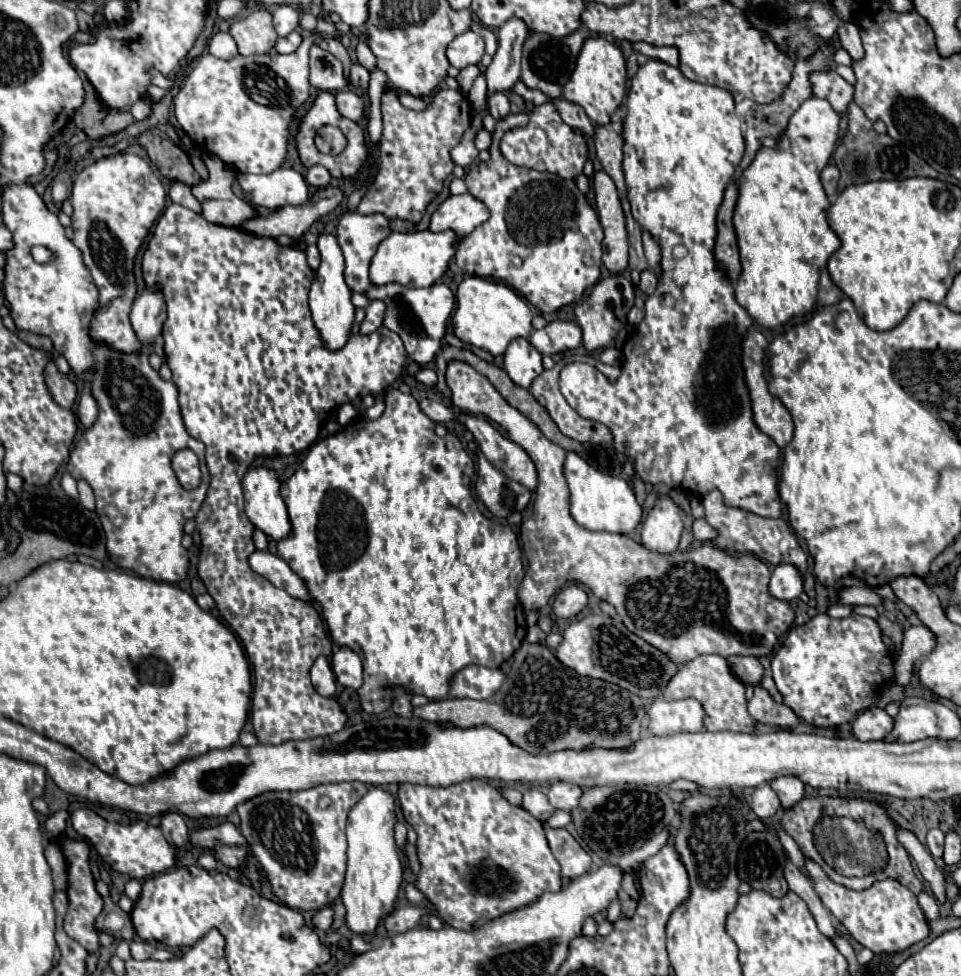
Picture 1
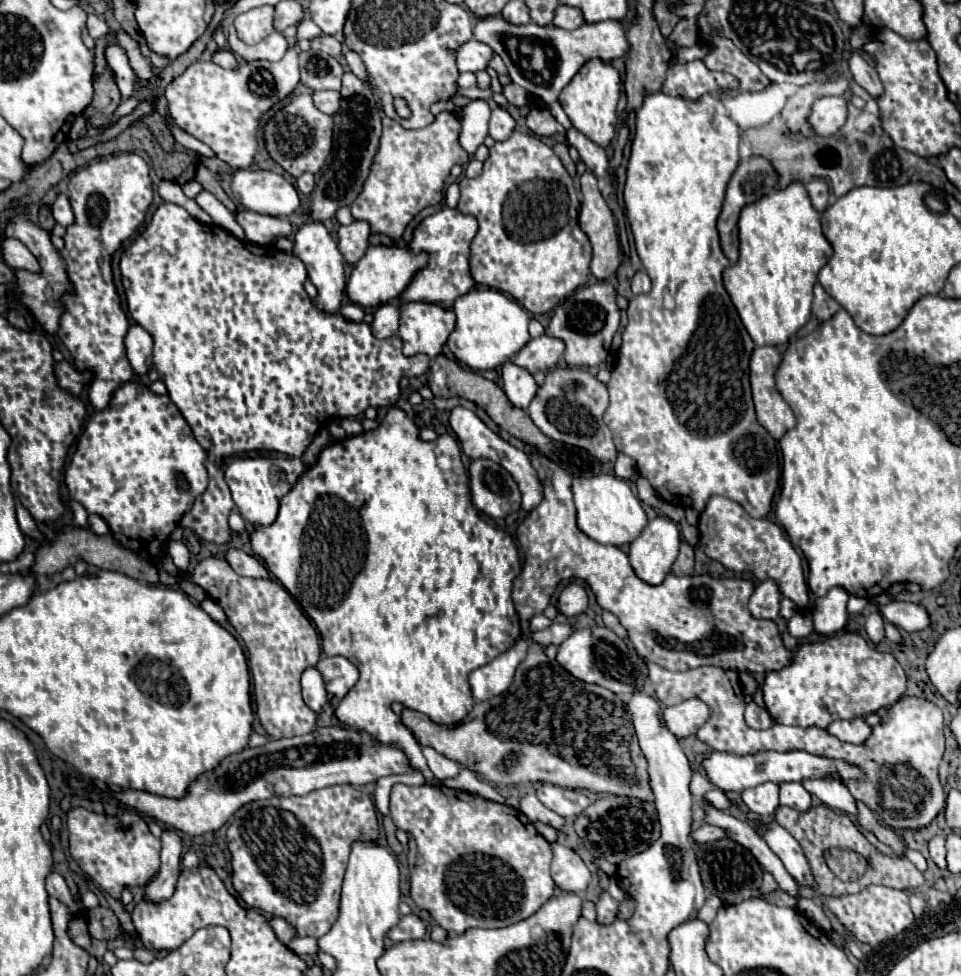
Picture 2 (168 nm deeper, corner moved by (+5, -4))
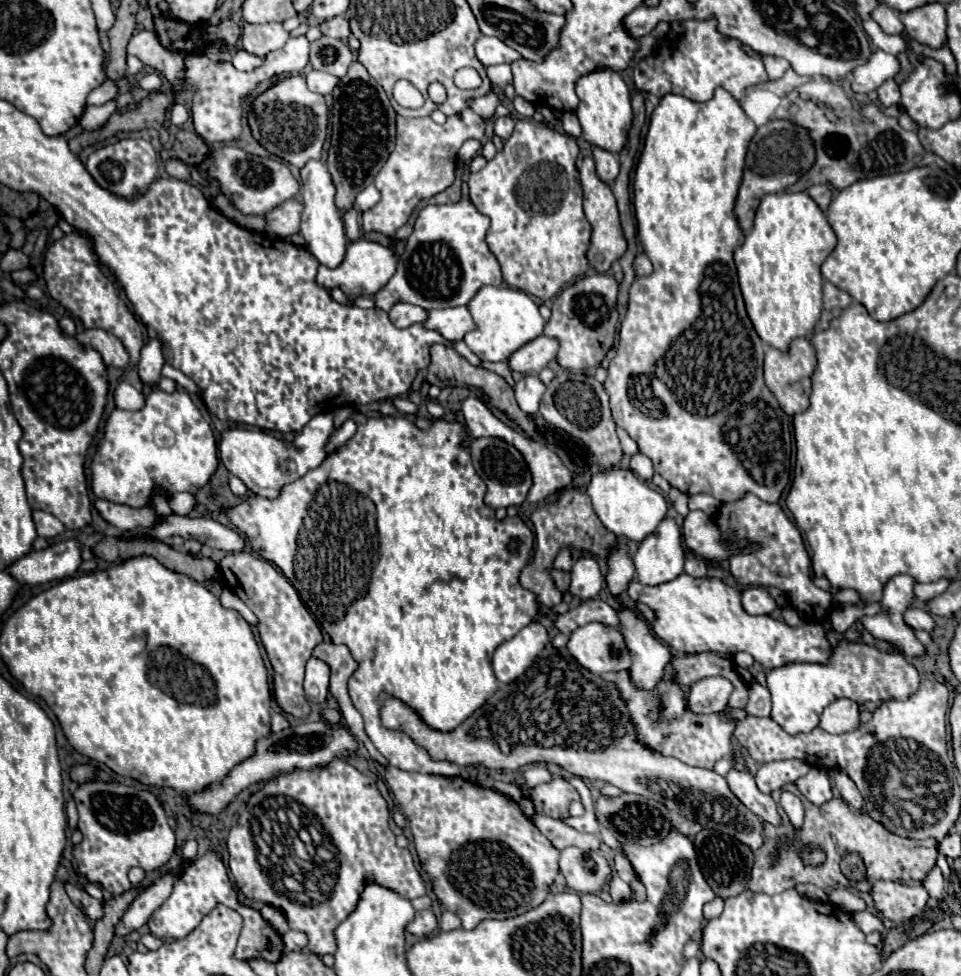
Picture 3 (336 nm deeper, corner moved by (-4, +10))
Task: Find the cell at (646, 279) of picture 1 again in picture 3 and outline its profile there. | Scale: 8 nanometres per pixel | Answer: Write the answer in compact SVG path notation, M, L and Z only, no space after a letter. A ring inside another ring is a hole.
M640 253L634 259L634 271L636 271L638 277L644 277L644 275L650 275L652 273L652 263L650 263L650 259L644 253Z

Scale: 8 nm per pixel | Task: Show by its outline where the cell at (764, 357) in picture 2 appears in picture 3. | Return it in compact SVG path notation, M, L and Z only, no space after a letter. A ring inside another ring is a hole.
M796 337L790 343L788 351L780 351L776 347L766 349L766 359L764 359L764 379L766 387L774 393L778 405L786 415L796 415L808 409L808 395L810 395L810 377L816 367L816 355L806 337Z

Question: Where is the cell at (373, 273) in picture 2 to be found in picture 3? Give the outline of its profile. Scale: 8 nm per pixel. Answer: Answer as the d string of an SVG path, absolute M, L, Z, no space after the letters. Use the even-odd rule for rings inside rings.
M358 239L358 241L348 245L346 259L342 261L340 267L328 269L328 267L320 265L316 279L324 289L340 287L350 297L358 297L358 295L374 297L392 279L392 275L396 273L396 265L398 265L396 253L390 247L384 247L384 245L368 241L368 239Z

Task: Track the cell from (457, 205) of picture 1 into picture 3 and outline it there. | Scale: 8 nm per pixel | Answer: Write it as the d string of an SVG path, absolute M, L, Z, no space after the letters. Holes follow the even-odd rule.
M466 185L458 203L426 205L418 213L392 281L374 297L376 307L388 311L396 301L408 301L422 309L458 307L468 305L482 285L502 285L500 265L484 241L488 227L490 219L472 205Z

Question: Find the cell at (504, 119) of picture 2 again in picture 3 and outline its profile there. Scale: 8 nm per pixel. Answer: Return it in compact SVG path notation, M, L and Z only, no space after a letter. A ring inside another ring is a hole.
M510 115L510 117L498 117L496 119L496 125L494 125L494 133L496 135L500 135L502 139L506 139L506 137L510 137L510 133L514 131L514 117Z

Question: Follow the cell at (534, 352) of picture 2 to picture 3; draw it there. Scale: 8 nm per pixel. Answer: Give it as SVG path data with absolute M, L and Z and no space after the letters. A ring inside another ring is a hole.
M538 335L536 339L528 341L526 345L522 345L508 361L512 371L518 371L522 375L528 373L538 373L542 367L546 367L558 353L560 341L556 337L548 337L548 335Z

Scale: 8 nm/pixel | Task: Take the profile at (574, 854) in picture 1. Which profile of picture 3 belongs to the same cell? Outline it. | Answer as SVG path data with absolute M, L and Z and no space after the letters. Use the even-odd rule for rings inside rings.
M566 847L560 853L560 873L570 889L578 893L600 893L612 871L598 853Z

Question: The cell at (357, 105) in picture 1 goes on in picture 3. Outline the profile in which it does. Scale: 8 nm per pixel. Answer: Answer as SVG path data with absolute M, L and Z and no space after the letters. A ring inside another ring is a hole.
M310 71L306 75L306 83L314 93L330 95L338 85L338 77L332 77L330 73L324 73L324 71Z

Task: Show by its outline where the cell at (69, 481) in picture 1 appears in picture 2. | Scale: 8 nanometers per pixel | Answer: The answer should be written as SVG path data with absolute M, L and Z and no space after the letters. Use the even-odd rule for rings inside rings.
M71 501L71 509L73 509L73 513L75 513L75 521L77 521L77 525L89 529L89 513L87 513L77 501Z

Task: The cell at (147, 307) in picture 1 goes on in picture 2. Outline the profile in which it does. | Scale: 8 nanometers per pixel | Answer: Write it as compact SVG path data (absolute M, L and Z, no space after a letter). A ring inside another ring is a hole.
M131 325L129 333L125 337L125 347L127 347L127 359L129 359L135 375L145 375L153 365L153 355L151 355L153 339L151 339L151 335L143 327Z

